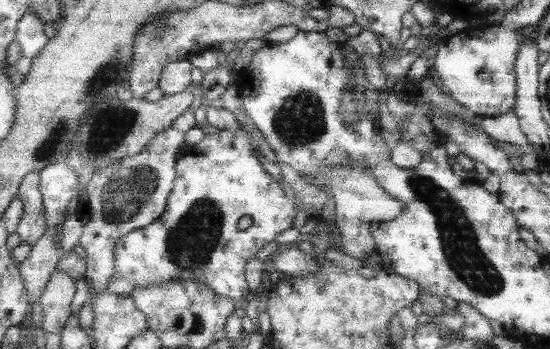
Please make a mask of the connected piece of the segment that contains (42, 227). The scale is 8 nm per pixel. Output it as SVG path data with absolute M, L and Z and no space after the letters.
M41 172L25 176L19 195L25 204L25 215L19 223L17 233L22 240L34 247L49 230Z

